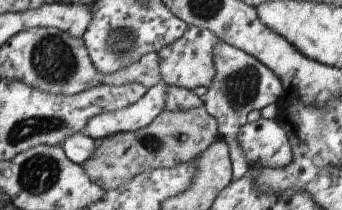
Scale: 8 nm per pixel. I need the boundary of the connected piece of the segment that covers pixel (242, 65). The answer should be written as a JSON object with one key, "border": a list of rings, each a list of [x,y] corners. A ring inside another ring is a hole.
{"border":[[[224,41],[214,47],[213,61],[216,74],[207,88],[203,105],[208,114],[217,120],[220,139],[224,139],[229,146],[229,155],[233,164],[231,180],[237,181],[250,170],[244,151],[237,141],[238,131],[247,123],[246,116],[252,110],[261,110],[278,100],[278,97],[284,93],[283,84],[278,76],[257,58]]]}

